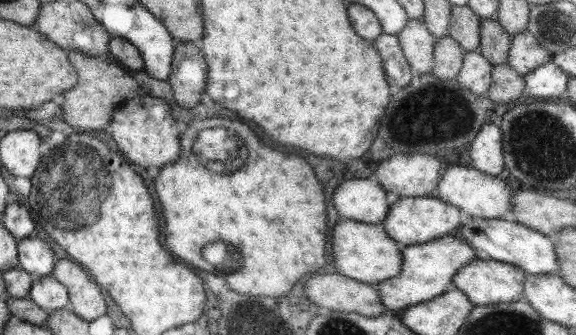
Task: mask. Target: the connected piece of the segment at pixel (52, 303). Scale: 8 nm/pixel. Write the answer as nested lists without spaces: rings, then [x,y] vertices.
[[[51,276],[33,279],[27,298],[31,299],[43,311],[67,309],[69,299],[65,286]]]

